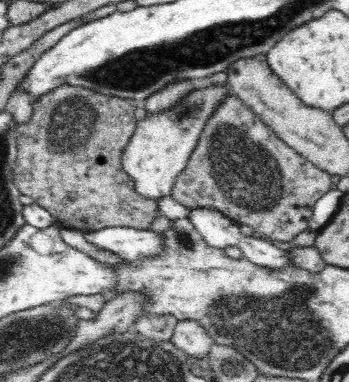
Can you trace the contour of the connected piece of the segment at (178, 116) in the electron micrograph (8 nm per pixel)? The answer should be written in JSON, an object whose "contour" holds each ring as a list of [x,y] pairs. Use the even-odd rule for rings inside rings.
{"contour":[[[228,81],[221,86],[211,83],[206,88],[194,88],[172,108],[151,113],[137,122],[137,130],[123,154],[123,169],[141,196],[160,199],[171,194],[175,179],[185,170],[197,148],[205,124],[215,114],[215,110],[219,110],[219,106],[231,96],[236,96],[236,93]]]}

